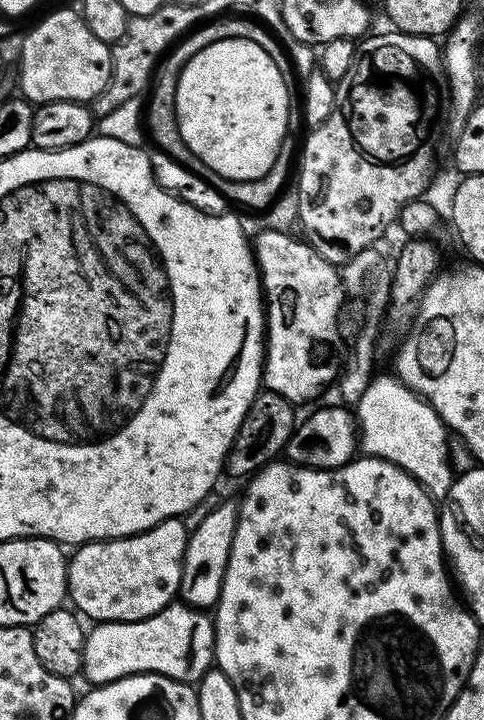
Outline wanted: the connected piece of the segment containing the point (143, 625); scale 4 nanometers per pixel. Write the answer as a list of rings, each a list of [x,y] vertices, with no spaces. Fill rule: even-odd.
[[[173,602],[163,608],[156,616],[145,620],[135,620],[125,624],[115,622],[100,622],[96,628],[87,633],[84,638],[84,667],[82,676],[89,680],[89,685],[112,684],[123,676],[137,674],[155,674],[168,676],[171,680],[182,680],[186,684],[195,685],[206,675],[214,664],[214,649],[216,647],[216,629],[214,620],[207,611],[189,608],[183,602]]]

